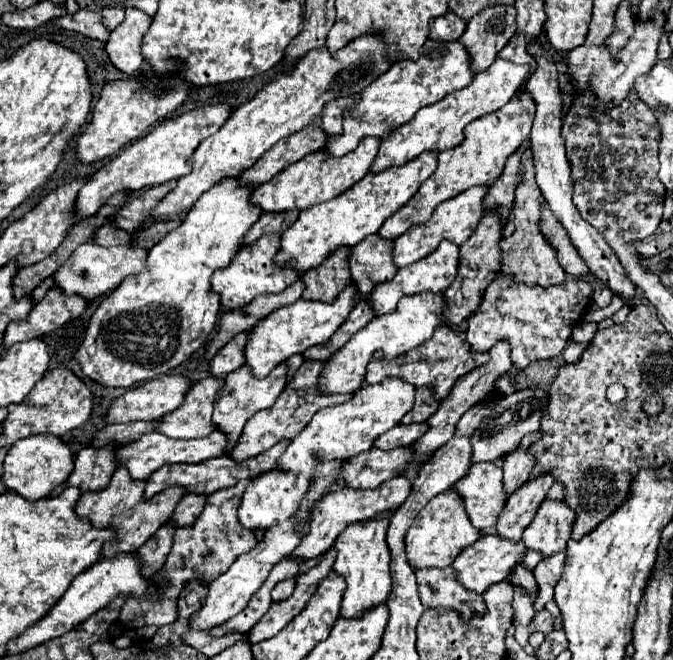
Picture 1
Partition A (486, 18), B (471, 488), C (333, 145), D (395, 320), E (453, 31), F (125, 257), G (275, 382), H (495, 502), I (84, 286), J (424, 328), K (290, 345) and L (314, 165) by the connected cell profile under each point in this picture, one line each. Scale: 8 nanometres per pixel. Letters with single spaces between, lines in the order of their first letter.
A
B H
C
D J
E
F I
G
K
L

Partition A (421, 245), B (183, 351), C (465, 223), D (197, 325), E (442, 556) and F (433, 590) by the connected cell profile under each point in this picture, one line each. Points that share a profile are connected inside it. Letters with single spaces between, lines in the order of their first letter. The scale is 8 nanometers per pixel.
A C
B D
E
F

